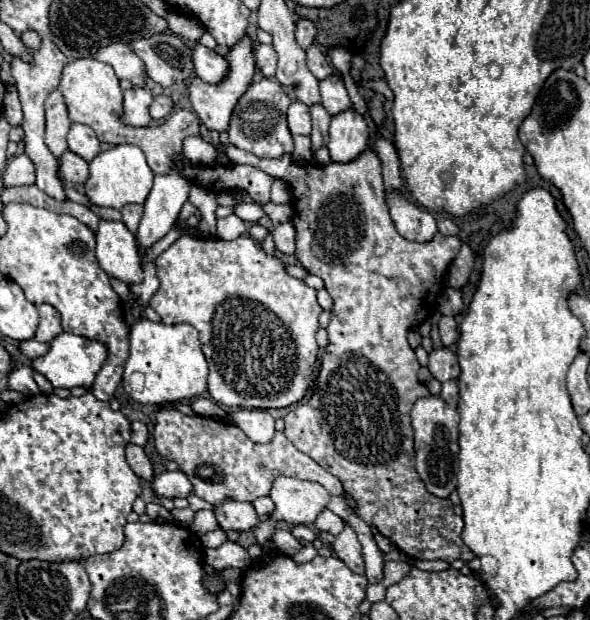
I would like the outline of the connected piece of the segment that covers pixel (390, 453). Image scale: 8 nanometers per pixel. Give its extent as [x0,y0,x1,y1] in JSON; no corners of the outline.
[218,144,476,562]

